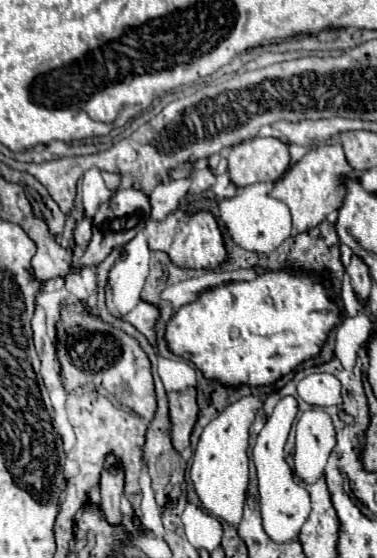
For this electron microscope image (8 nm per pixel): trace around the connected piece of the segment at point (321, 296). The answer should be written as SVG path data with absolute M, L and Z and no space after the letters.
M279 270L263 272L251 282L227 282L203 292L195 302L175 312L167 324L165 338L175 354L191 360L209 380L219 380L227 386L269 386L283 374L295 370L303 360L317 356L329 330L337 322L339 308L327 298L327 284L321 284L319 276Z

